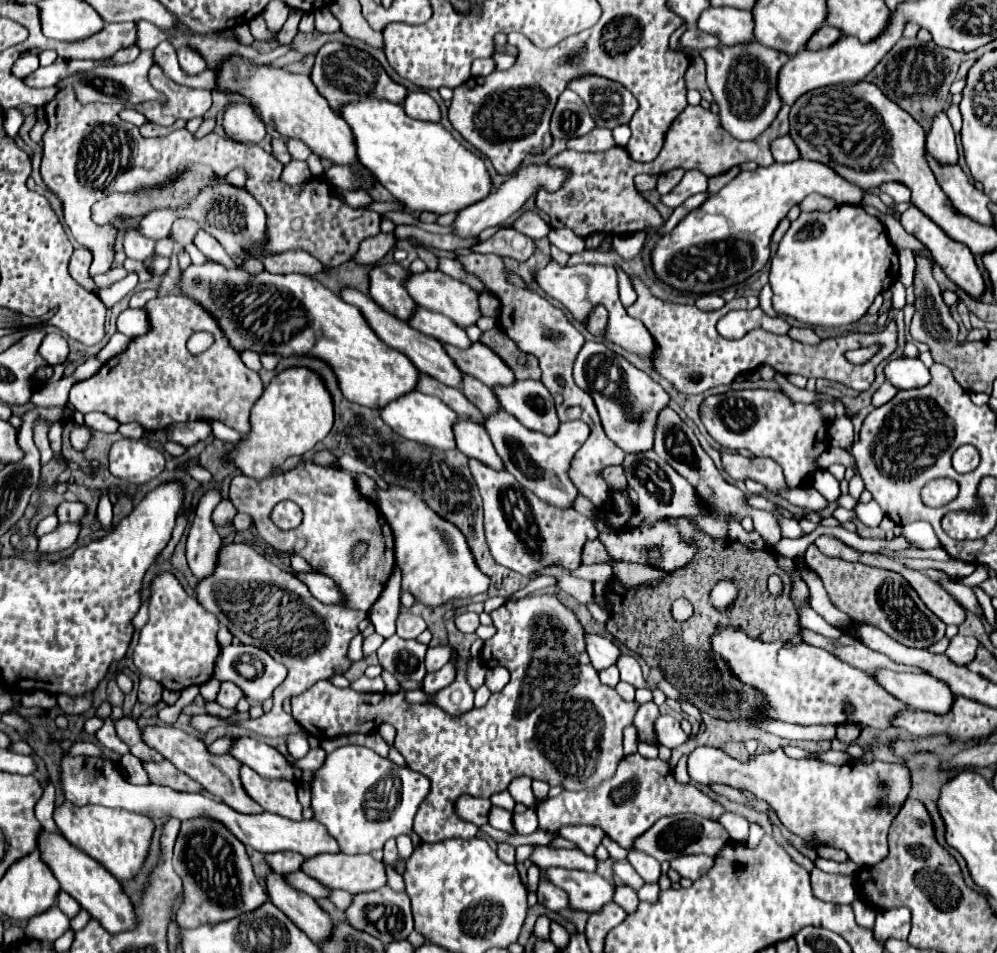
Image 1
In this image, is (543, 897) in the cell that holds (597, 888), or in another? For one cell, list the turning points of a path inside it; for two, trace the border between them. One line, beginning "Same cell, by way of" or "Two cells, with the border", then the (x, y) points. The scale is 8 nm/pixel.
Two cells, with the border (542, 877), (546, 878), (550, 883), (556, 885), (556, 887), (561, 887), (562, 889), (564, 889), (564, 891), (566, 891), (570, 900), (569, 908)

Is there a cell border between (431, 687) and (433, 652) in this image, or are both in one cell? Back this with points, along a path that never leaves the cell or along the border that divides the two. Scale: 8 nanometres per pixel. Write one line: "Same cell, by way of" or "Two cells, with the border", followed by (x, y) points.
Two cells, with the border (427, 672), (439, 671), (440, 669), (442, 669), (442, 667), (444, 667), (444, 665), (446, 665), (446, 663), (448, 663), (449, 658), (451, 656)

